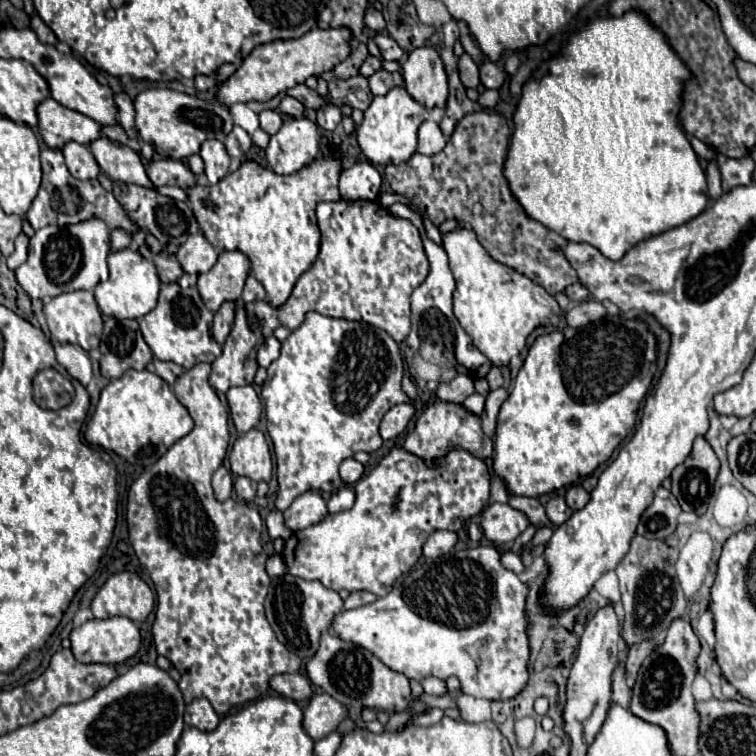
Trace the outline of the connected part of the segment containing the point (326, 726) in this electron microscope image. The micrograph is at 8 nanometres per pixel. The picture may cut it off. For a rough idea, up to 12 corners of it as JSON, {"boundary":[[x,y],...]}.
{"boundary":[[320,693],[308,701],[304,729],[314,741],[336,731],[348,709]]}

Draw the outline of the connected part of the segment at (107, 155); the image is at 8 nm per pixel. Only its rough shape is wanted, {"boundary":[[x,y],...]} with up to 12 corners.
{"boundary":[[100,137],[90,151],[100,169],[122,183],[156,189],[142,157]]}

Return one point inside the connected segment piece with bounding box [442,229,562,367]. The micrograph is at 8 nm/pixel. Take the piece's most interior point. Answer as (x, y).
(498, 308)

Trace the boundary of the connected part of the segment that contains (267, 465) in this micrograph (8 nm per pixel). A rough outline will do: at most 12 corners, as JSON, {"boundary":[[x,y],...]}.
{"boundary":[[252,429],[236,439],[230,469],[254,481],[272,479],[264,435]]}

